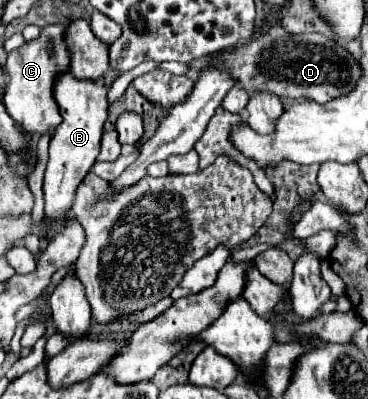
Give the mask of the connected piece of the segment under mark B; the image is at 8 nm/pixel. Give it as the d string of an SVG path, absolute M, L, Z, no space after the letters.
M70 72L56 76L54 100L60 108L62 124L56 128L56 132L50 138L50 160L44 174L44 198L46 198L46 214L48 214L46 218L50 220L68 214L78 184L84 180L84 174L96 162L96 156L100 152L102 126L108 116L106 94L108 90L102 82L80 80Z

